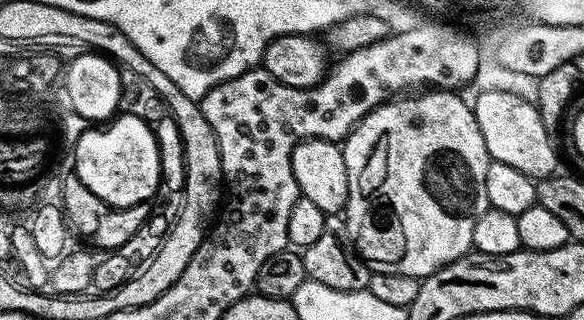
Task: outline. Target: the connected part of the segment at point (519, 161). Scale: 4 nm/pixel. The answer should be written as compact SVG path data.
M484 91L475 98L472 109L476 124L480 124L484 144L493 161L512 164L512 168L535 180L549 178L559 169L558 154L550 143L552 136L545 130L542 113L535 103L502 91Z

